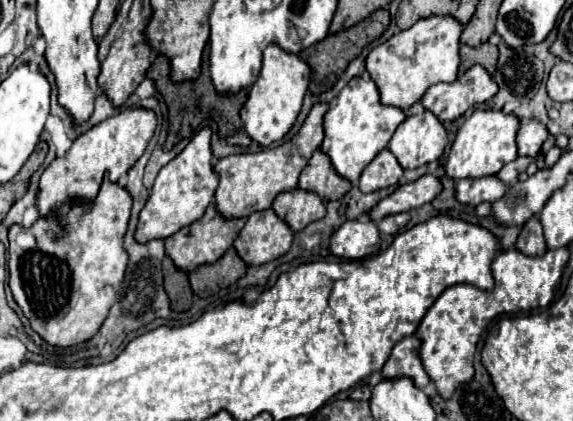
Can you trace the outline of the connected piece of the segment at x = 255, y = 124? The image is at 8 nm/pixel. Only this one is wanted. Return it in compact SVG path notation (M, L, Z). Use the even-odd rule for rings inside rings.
M267 46L263 52L263 68L257 82L251 86L245 106L241 108L241 120L245 132L251 140L259 142L259 146L271 146L279 142L295 124L297 114L301 110L307 86L309 86L311 70L299 60L295 54L283 52L279 46Z

